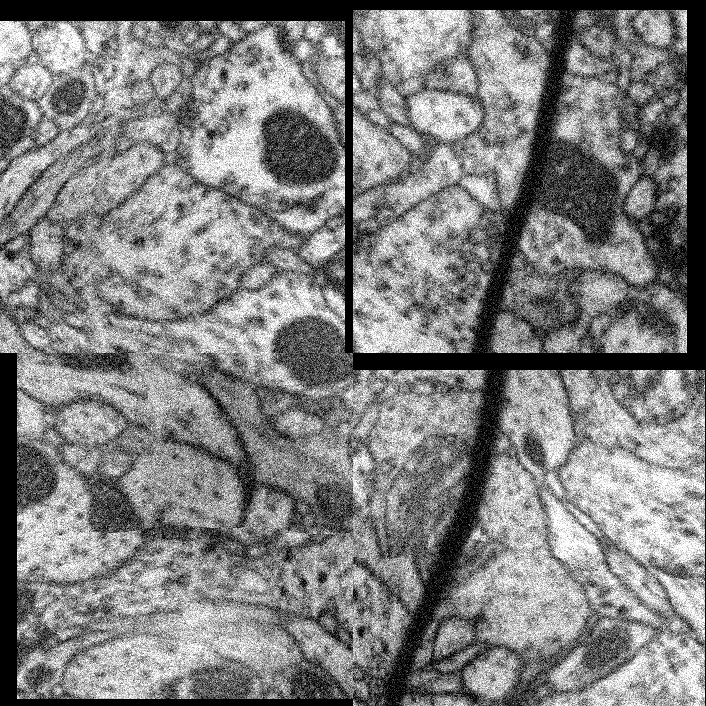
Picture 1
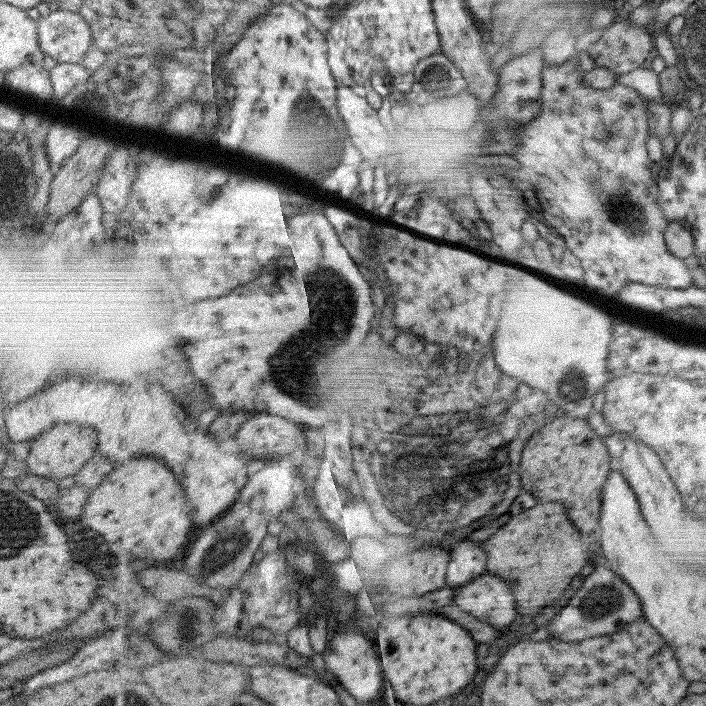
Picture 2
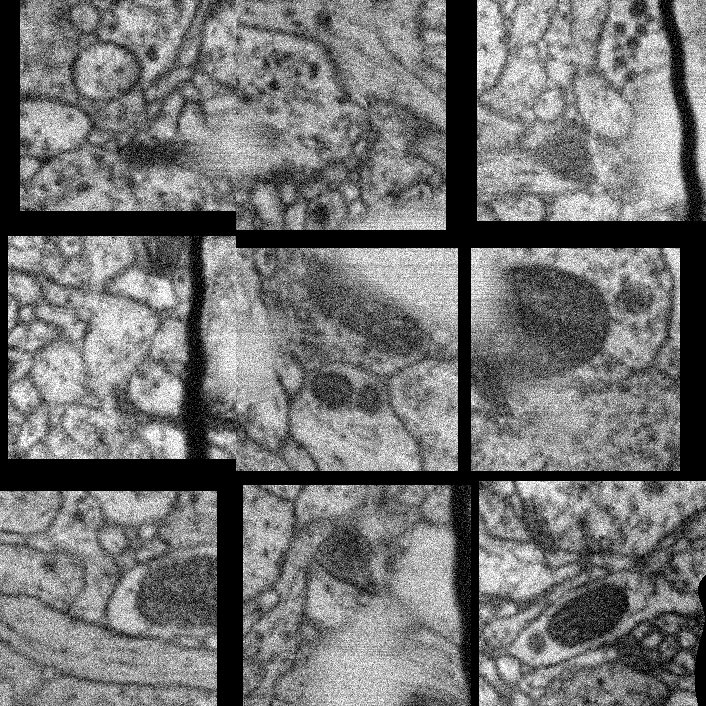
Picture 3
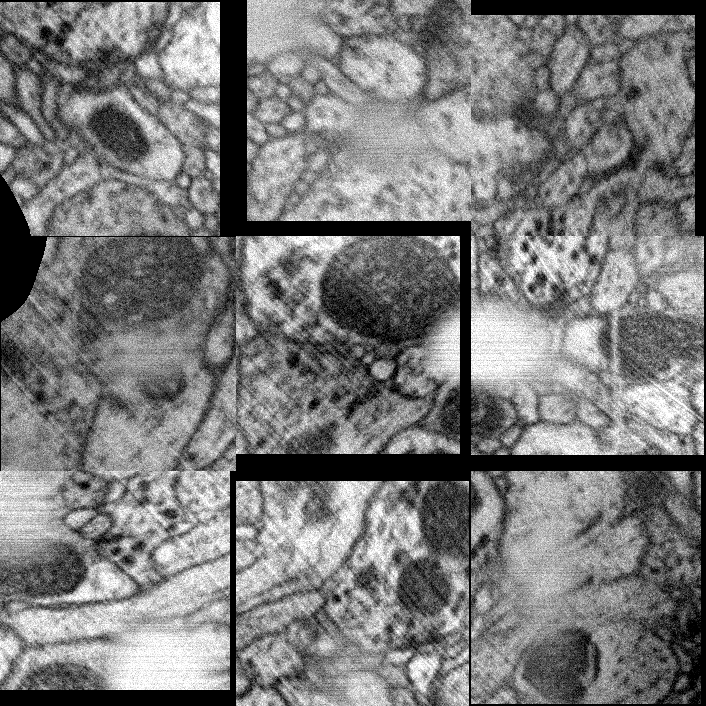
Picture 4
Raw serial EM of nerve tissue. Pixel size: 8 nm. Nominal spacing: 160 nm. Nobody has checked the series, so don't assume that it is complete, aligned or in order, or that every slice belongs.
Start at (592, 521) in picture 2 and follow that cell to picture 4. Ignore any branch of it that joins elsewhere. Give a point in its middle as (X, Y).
(220, 476)

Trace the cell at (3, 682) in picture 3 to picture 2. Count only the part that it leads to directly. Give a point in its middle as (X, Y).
(485, 596)

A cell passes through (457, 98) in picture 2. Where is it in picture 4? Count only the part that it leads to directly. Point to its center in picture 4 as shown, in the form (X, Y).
(384, 69)

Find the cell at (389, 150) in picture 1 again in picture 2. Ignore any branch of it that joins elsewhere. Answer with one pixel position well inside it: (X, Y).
(364, 125)

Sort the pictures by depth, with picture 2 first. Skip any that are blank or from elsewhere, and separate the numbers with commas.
2, 1, 4, 3

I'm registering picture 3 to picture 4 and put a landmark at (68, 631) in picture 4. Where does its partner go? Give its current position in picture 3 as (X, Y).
(152, 674)

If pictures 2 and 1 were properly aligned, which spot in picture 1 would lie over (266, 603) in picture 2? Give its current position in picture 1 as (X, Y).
(335, 586)

